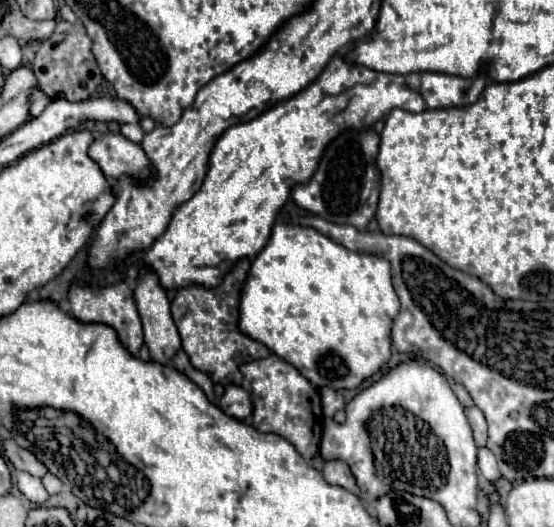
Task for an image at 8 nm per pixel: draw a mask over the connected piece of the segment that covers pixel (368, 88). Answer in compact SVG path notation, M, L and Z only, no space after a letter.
M336 53L328 61L324 71L300 93L292 95L290 99L274 103L268 111L264 111L256 119L232 125L228 131L224 131L224 135L216 141L216 147L210 153L208 173L204 177L200 191L174 211L170 225L152 243L142 262L125 270L125 280L128 283L135 283L138 269L143 264L152 267L152 271L158 273L164 289L180 289L192 283L200 283L204 287L216 287L216 283L220 283L220 275L224 275L224 271L228 271L228 267L236 263L236 259L242 257L254 259L262 251L264 243L268 241L268 235L272 233L280 209L284 207L284 203L292 193L292 187L296 183L304 185L308 183L308 179L312 179L322 159L322 153L330 141L334 141L344 131L350 129L364 131L372 127L378 119L384 119L392 109L418 113L424 109L446 109L446 107L460 107L460 105L468 107L478 101L486 83L488 83L486 73L478 73L470 79L458 75L446 75L446 73L432 73L432 71L420 71L408 75L382 73L382 71L368 69L364 65L350 63L342 53Z

